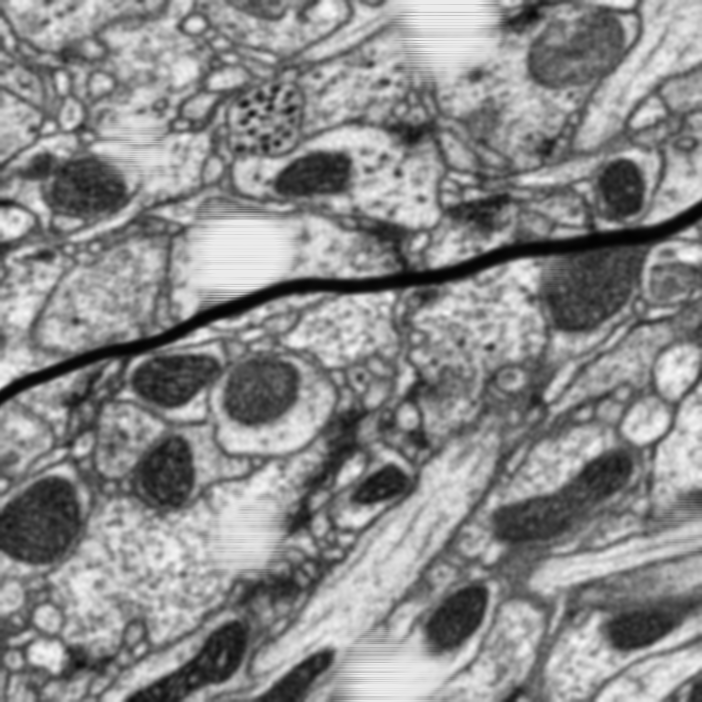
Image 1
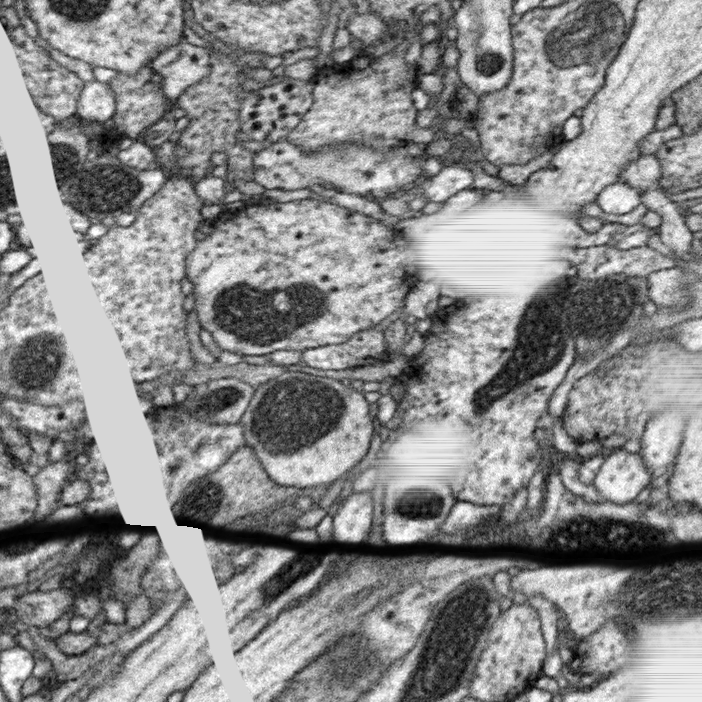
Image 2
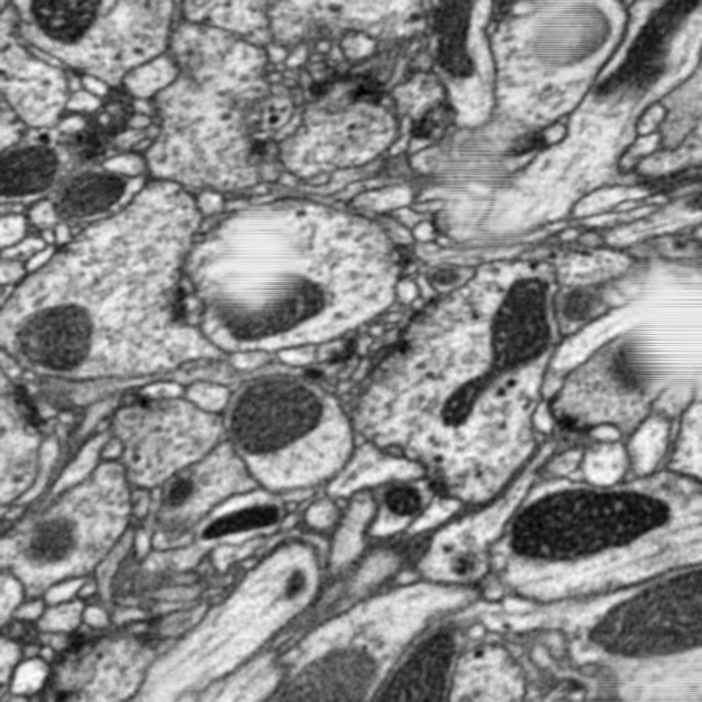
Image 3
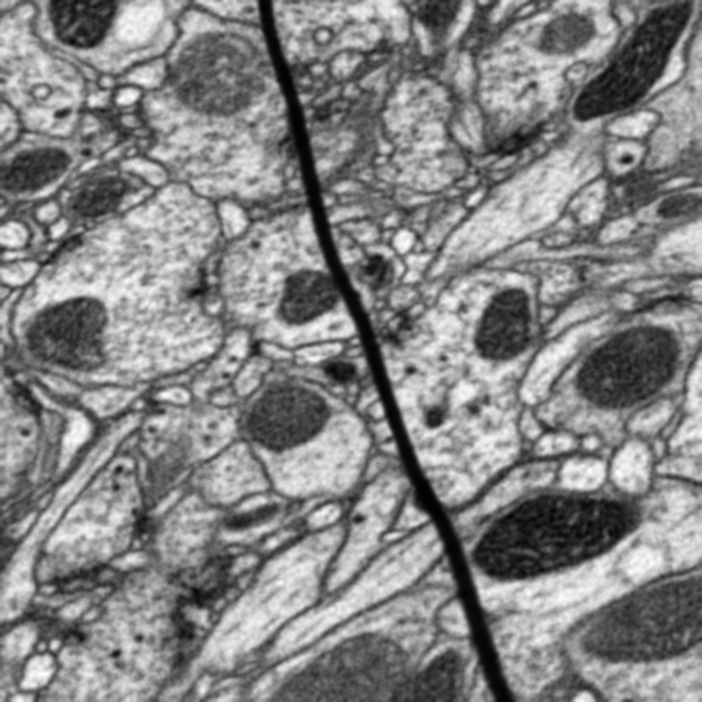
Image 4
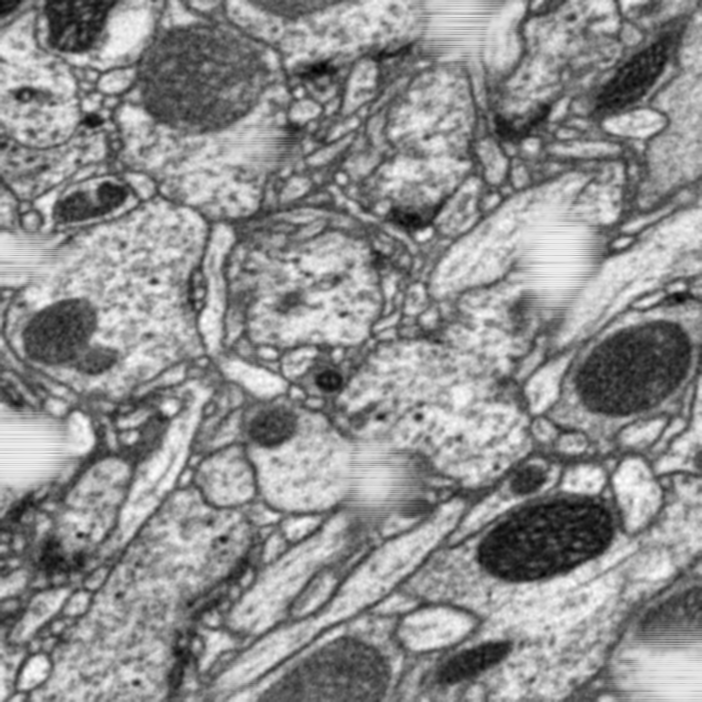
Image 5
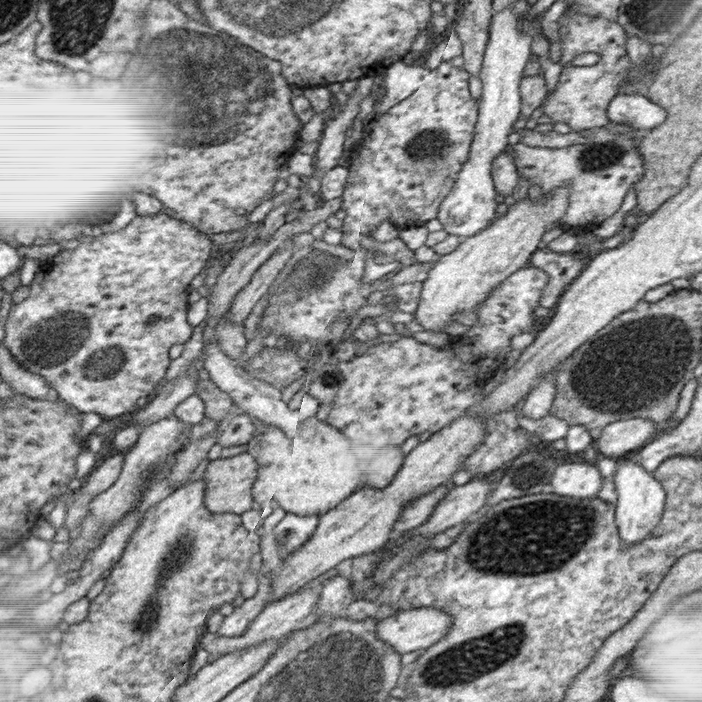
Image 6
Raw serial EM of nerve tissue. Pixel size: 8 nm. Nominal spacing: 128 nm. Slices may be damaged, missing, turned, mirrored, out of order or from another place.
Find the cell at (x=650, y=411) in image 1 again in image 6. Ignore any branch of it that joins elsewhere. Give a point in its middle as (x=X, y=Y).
(x=575, y=481)

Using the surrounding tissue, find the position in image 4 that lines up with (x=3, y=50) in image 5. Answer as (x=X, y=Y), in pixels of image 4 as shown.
(x=12, y=47)

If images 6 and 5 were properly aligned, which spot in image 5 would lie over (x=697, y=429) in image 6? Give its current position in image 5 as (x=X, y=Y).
(x=693, y=437)

